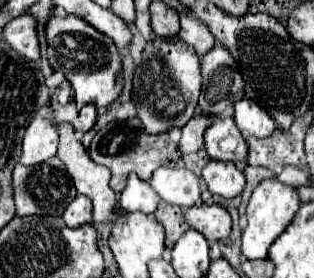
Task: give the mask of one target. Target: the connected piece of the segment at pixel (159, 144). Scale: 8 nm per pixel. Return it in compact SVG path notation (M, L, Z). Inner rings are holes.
M135 117L135 119L127 119L119 123L109 123L101 131L97 131L97 135L91 141L89 155L95 163L111 169L111 189L119 193L123 191L129 173L137 173L139 179L149 181L155 169L175 167L175 161L179 159L179 149L177 145L171 143L169 135L157 135L157 137L143 135L143 129L139 127L139 119Z

